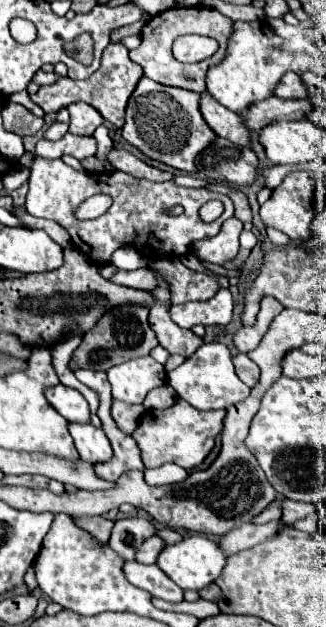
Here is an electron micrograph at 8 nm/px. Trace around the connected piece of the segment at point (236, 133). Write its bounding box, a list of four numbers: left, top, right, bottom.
[199,91,249,145]

